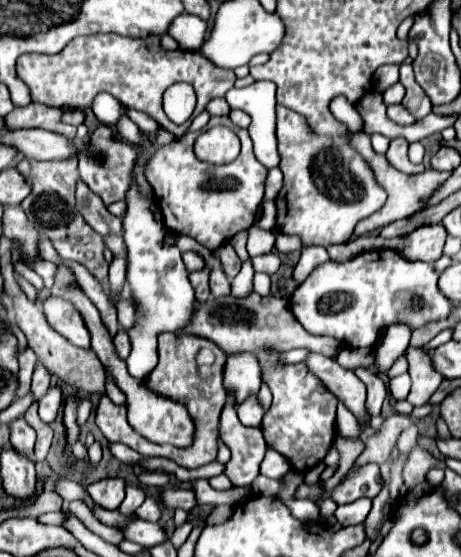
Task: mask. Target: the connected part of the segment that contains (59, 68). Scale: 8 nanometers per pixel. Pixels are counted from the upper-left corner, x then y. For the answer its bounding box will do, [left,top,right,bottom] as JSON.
[16,35,234,137]

